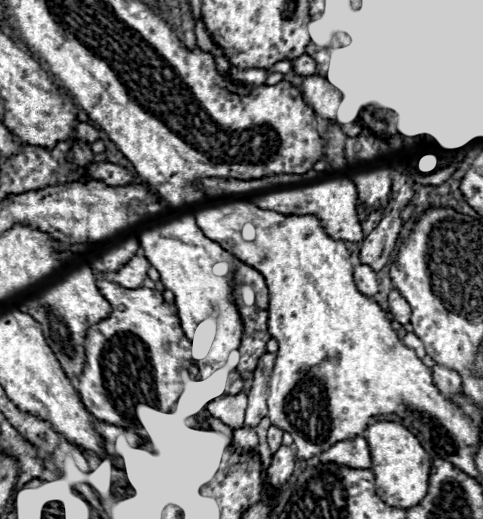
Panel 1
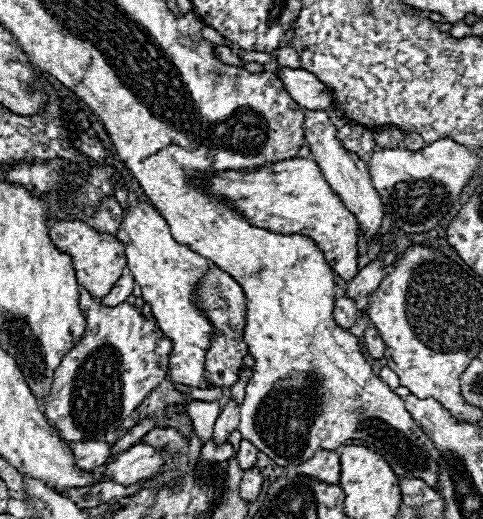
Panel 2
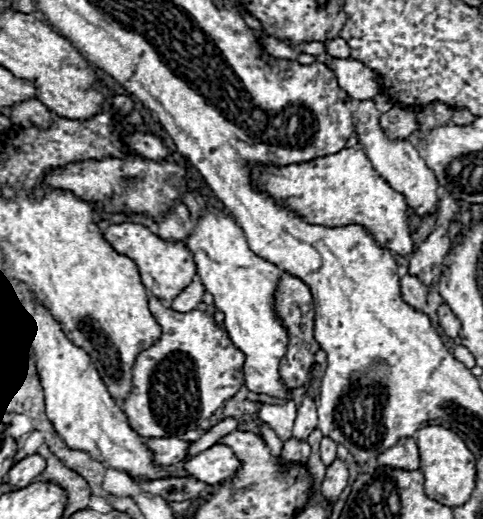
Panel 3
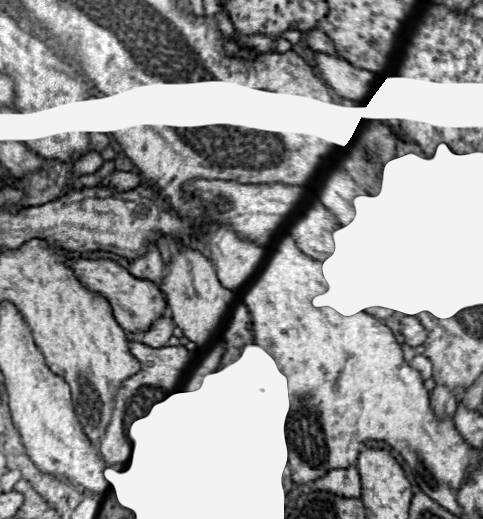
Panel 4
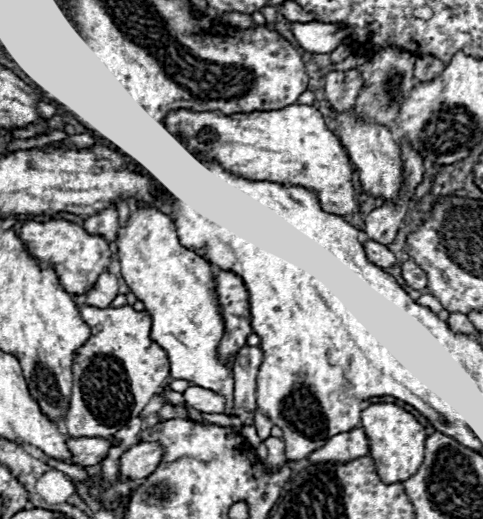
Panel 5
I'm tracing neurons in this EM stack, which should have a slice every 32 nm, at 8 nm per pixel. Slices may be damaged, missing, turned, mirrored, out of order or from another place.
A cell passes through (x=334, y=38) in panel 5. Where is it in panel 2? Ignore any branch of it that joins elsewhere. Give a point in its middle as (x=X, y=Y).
(x=310, y=93)

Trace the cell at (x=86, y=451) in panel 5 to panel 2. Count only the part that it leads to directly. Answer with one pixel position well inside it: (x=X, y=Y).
(x=90, y=455)

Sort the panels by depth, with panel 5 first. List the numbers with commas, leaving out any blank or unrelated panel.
5, 4, 1, 3, 2

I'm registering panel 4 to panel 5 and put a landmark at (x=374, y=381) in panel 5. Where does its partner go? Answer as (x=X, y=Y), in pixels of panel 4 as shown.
(x=377, y=421)

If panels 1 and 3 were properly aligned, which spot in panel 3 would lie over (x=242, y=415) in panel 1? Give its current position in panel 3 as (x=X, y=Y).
(x=291, y=422)

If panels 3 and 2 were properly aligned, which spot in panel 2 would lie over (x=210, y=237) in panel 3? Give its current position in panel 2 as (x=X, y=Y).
(x=139, y=232)

